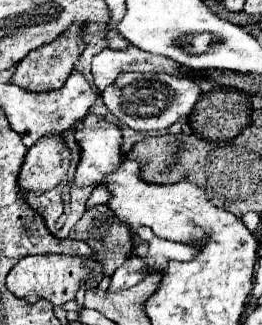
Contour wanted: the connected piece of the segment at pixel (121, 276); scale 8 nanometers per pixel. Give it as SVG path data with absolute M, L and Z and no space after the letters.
M130 256L130 258L126 258L126 262L112 274L112 282L110 282L110 288L108 288L108 290L112 290L112 292L116 292L116 290L126 290L126 288L138 284L146 274L148 274L148 272L146 272L146 264L144 264L140 258Z

